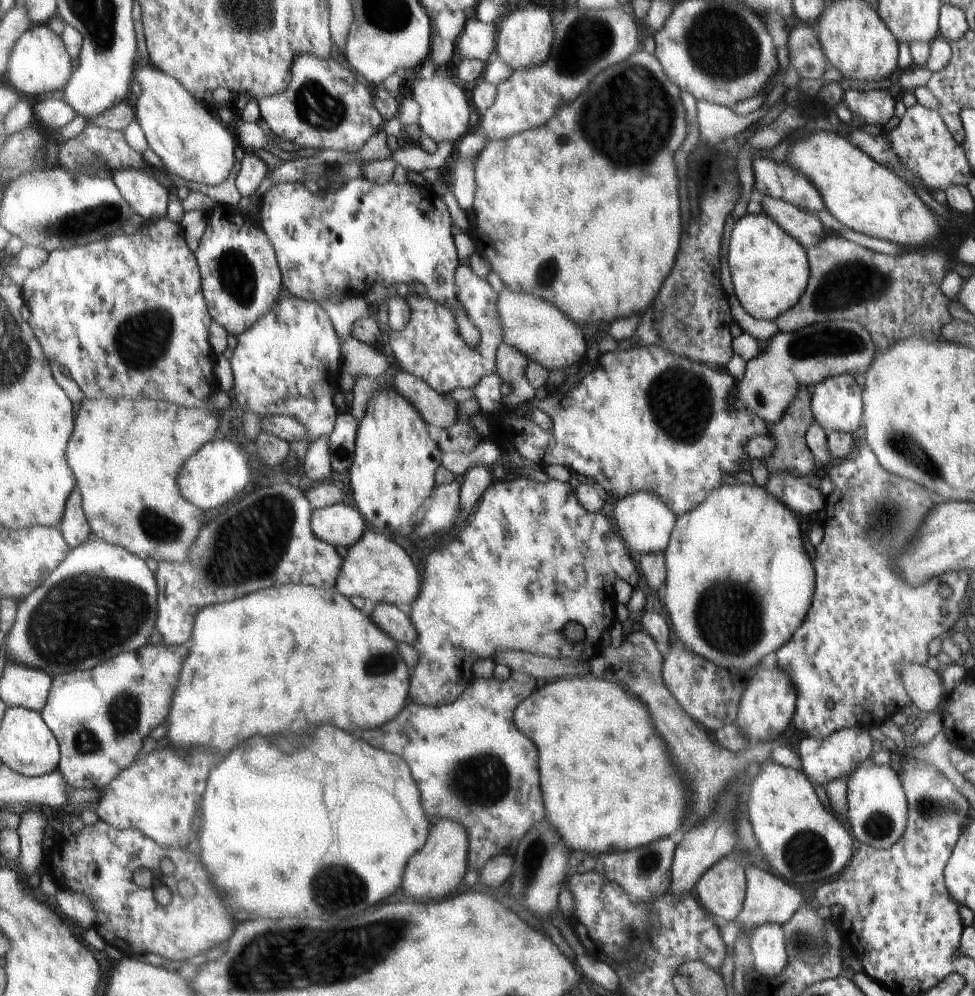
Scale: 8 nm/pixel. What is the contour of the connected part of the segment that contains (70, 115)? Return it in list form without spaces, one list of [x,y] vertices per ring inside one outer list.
[[[52,97],[36,106],[33,122],[39,122],[46,130],[52,132],[54,129],[67,127],[76,120],[76,117],[77,110],[66,99]]]

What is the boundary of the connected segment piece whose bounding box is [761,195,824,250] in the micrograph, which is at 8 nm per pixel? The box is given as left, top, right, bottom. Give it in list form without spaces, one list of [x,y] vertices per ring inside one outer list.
[[[764,195],[762,212],[773,218],[788,234],[792,234],[804,248],[814,248],[821,242],[824,230],[820,219],[789,202]]]

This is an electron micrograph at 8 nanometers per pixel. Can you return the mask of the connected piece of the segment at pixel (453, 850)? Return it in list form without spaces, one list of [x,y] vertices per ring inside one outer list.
[[[438,819],[433,827],[428,842],[421,851],[409,860],[405,871],[402,890],[418,903],[432,903],[450,896],[462,884],[466,872],[466,856],[469,855],[468,833],[465,826],[456,821]]]

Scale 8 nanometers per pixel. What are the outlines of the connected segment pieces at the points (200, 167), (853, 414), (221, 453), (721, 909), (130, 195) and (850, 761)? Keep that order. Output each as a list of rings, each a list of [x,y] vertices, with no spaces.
[[[138,64],[136,78],[143,93],[134,101],[136,120],[141,126],[149,146],[161,158],[170,173],[189,181],[219,185],[226,182],[240,164],[236,149],[240,142],[221,118],[212,116],[207,106],[174,76],[152,65]]]
[[[843,374],[824,379],[811,388],[815,422],[826,432],[851,434],[863,419],[860,386],[852,376]]]
[[[231,439],[219,440],[208,443],[201,448],[184,466],[181,472],[180,486],[184,496],[198,505],[203,511],[210,508],[218,508],[230,498],[242,494],[246,488],[246,482],[250,480],[250,468],[246,464],[246,444],[242,441],[234,444]]]
[[[723,856],[702,875],[694,893],[719,920],[736,921],[744,908],[746,881],[744,868],[736,860]]]
[[[120,169],[113,179],[125,199],[145,222],[154,222],[168,216],[170,189],[167,189],[150,170]]]
[[[860,727],[833,732],[826,739],[801,736],[796,748],[796,754],[802,761],[803,771],[811,781],[822,786],[827,785],[832,779],[847,779],[862,764],[862,760],[870,756],[870,752],[872,752],[872,740],[868,736],[868,730],[860,730]]]

